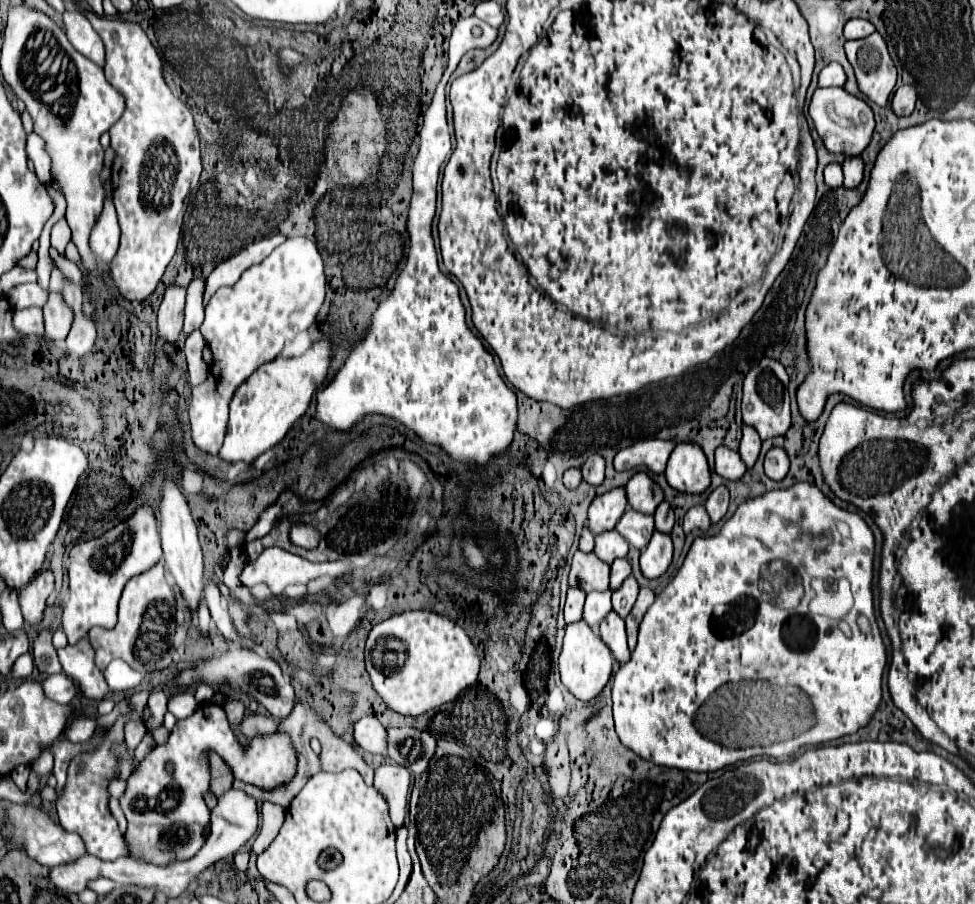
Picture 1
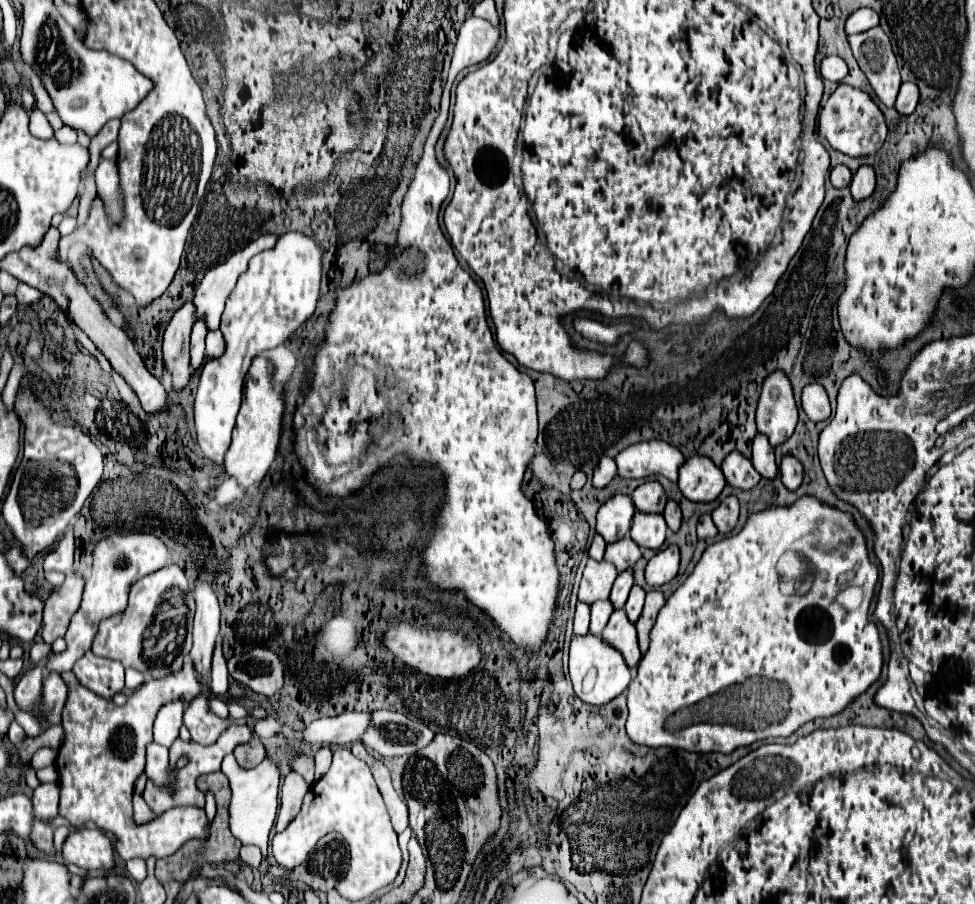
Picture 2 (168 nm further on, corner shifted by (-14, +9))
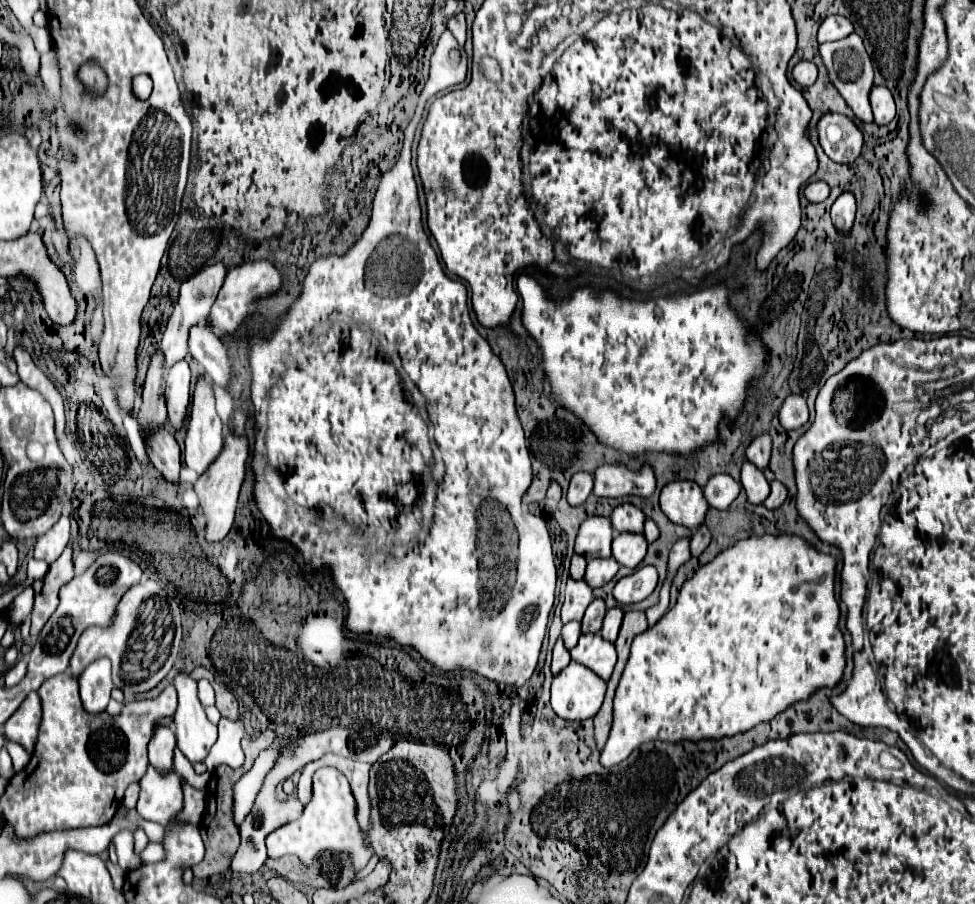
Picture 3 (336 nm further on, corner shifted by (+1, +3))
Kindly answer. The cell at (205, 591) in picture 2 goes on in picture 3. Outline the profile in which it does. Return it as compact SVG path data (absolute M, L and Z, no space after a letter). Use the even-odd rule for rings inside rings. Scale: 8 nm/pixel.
M184 672L174 678L174 686L178 690L178 710L174 714L178 748L192 764L204 762L216 742L216 726L206 718L196 696L196 680Z

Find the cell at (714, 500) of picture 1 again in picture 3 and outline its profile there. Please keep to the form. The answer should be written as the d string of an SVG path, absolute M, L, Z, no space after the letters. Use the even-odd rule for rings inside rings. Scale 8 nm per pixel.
M700 526L700 530L696 530L690 538L690 554L694 558L698 558L704 552L704 548L708 546L708 542L710 542L710 530L706 526Z

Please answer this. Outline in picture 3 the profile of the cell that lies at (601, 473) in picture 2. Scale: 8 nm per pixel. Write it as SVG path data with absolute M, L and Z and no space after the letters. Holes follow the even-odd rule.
M574 474L572 480L570 480L570 486L568 486L568 494L566 494L566 500L570 506L580 506L592 492L592 476L590 474Z

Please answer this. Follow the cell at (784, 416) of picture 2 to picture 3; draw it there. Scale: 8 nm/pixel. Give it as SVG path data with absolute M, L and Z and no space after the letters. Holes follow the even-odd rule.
M770 434L758 436L746 450L746 458L760 470L764 470L770 462L770 450L772 450L772 438Z

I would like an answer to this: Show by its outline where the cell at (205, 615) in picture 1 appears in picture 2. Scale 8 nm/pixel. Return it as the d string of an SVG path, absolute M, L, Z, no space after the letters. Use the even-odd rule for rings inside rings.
M222 639L216 643L212 657L211 678L209 678L209 688L215 696L225 698L229 692L229 674L225 666L225 658L222 653Z

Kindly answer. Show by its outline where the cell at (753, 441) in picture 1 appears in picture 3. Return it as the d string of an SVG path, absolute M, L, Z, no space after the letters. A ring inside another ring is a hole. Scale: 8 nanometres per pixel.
M748 460L742 464L742 486L748 494L748 502L754 506L762 504L770 494L770 484L762 470L756 470L756 466L752 466Z

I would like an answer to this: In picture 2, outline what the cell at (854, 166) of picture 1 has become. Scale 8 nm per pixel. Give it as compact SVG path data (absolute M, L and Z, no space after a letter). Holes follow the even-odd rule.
M863 164L855 174L853 174L853 180L851 180L851 194L855 200L863 200L867 196L873 194L873 188L875 188L875 170L867 164Z

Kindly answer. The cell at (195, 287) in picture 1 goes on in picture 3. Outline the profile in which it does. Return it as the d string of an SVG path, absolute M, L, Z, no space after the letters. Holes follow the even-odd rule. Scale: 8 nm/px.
M178 362L168 372L164 396L168 408L168 424L176 432L184 426L190 406L190 368L186 362Z

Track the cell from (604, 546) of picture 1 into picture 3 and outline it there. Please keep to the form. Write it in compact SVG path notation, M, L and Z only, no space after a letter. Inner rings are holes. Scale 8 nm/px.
M606 558L606 560L590 560L586 566L586 574L584 580L588 582L590 588L600 588L604 584L608 584L616 572L618 572L620 564L614 558Z

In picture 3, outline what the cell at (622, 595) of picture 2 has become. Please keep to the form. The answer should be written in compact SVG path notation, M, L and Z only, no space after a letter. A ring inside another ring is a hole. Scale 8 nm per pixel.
M596 598L588 608L586 608L586 614L582 618L582 634L596 634L602 626L602 620L604 620L604 614L606 614L606 606L604 606L604 600Z

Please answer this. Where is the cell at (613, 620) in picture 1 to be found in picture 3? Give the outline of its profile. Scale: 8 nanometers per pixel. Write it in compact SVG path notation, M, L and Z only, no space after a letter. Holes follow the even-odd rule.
M584 634L570 650L570 658L590 668L604 682L610 678L616 664L616 648L612 642L604 642L600 634Z

